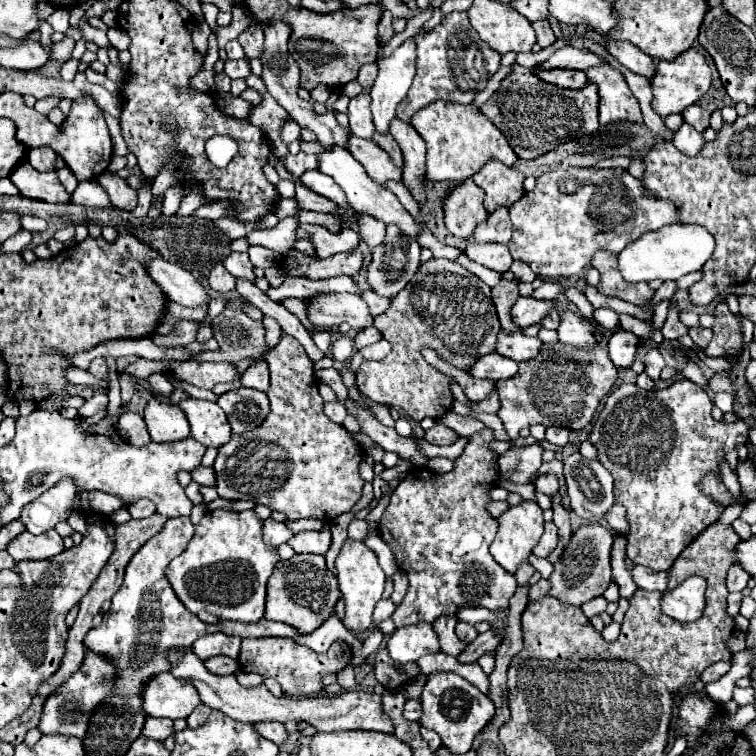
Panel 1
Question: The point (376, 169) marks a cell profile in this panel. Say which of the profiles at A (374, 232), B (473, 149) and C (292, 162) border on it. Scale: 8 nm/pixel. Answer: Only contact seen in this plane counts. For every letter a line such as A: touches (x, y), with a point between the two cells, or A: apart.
A: apart
B: apart
C: apart

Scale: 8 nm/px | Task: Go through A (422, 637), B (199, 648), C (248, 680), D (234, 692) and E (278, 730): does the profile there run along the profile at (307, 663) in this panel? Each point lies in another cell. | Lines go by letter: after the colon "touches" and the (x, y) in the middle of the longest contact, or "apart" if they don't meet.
A: apart
B: touches (239, 649)
C: touches (252, 672)
D: touches (302, 696)
E: apart

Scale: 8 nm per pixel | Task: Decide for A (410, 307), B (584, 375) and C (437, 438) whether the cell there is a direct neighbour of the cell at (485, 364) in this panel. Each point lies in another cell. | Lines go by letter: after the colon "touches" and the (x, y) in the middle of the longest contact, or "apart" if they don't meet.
A: touches (478, 358)
B: touches (508, 377)
C: apart

